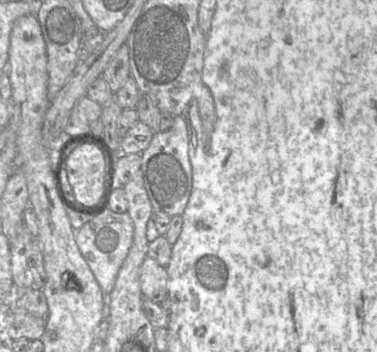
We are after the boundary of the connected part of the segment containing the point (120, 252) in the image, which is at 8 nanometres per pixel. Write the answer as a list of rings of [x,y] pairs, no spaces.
[[[106,206],[93,214],[91,220],[75,230],[78,248],[92,270],[103,294],[110,294],[115,281],[133,242],[134,224],[126,213],[111,211]]]

